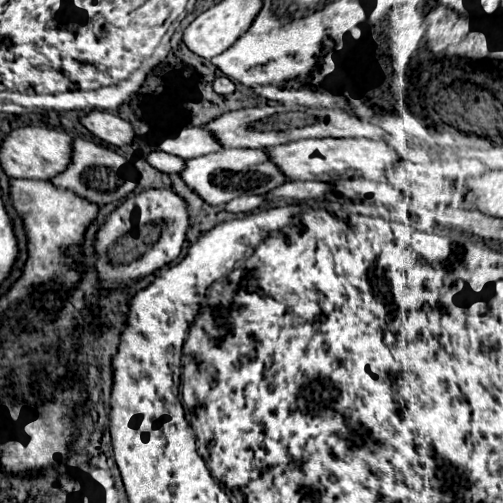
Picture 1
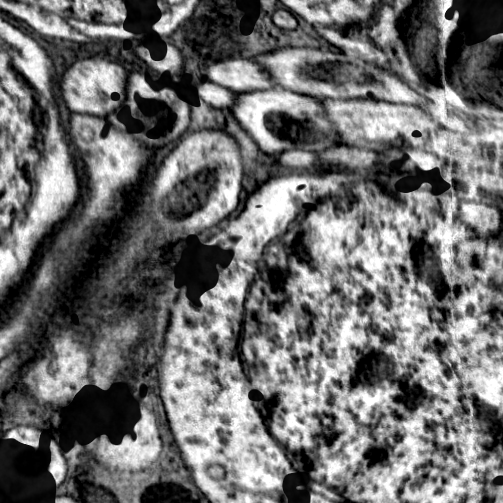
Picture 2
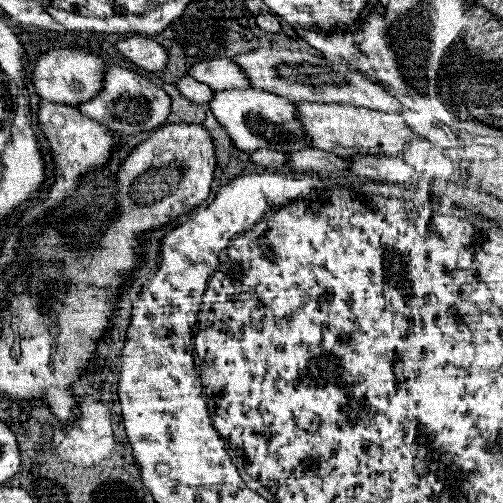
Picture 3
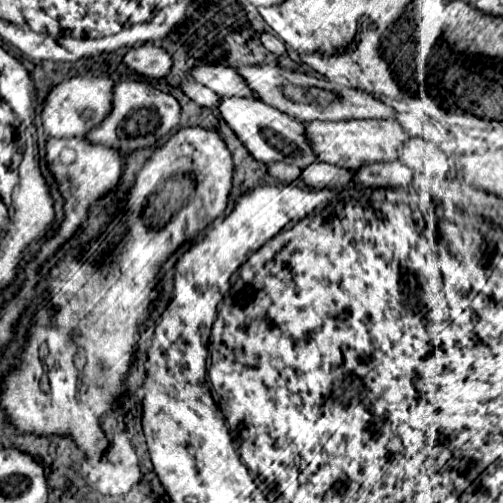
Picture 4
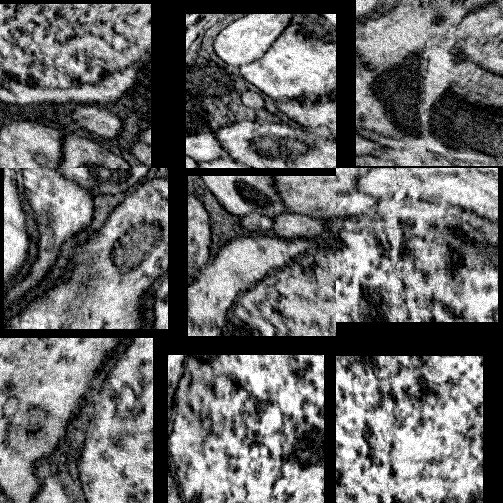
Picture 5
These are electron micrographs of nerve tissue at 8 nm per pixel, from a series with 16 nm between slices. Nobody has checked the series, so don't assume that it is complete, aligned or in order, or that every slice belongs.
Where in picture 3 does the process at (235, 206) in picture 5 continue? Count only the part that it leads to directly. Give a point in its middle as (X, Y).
(256, 120)

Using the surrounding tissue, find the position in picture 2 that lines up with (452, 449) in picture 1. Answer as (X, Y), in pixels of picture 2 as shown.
(492, 397)

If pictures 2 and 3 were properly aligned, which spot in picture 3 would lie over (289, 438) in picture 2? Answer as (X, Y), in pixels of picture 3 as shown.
(232, 433)

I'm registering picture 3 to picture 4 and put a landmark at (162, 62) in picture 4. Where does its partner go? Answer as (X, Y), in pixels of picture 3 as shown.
(155, 56)

